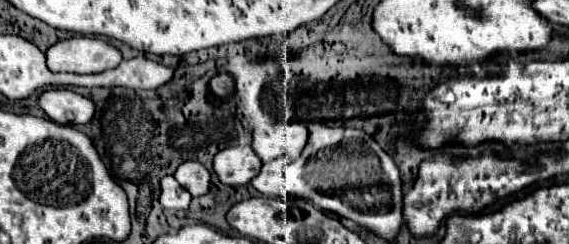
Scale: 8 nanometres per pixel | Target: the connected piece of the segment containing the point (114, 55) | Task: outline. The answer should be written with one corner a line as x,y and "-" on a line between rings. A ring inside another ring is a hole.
94,37
64,39
46,51
46,67
52,73
102,73
114,69
120,61
122,55
118,49

